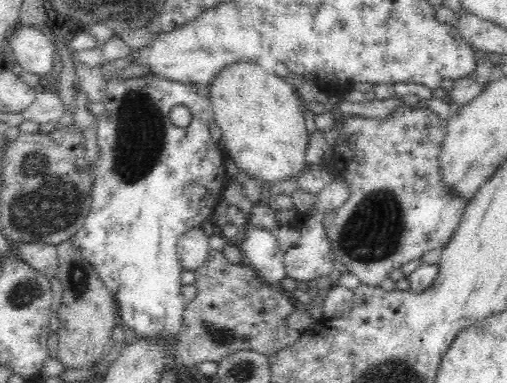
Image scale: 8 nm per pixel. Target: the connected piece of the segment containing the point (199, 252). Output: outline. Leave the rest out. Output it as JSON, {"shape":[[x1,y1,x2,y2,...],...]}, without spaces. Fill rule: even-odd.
{"shape":[[200,226,178,239,176,254,181,267,191,271,205,265,210,250,209,238]]}

